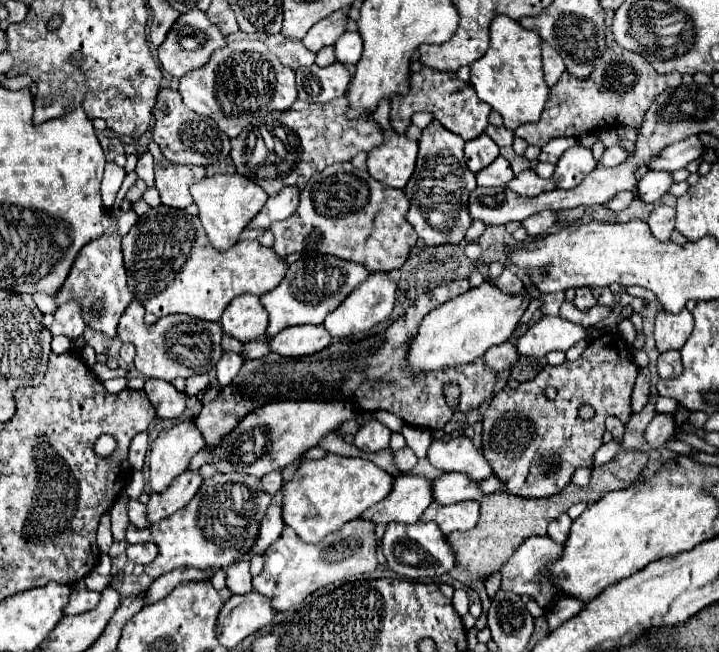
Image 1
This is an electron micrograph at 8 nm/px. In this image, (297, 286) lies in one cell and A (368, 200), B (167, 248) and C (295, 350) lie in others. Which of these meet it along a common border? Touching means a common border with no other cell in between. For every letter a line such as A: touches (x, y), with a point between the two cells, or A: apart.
A: touches (340, 258)
B: touches (277, 285)
C: touches (293, 325)

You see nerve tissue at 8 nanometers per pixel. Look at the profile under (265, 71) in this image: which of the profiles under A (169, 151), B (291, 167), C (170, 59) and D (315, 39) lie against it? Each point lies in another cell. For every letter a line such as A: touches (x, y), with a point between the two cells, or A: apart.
A: touches (203, 115)
B: touches (282, 110)
C: touches (204, 64)
D: apart

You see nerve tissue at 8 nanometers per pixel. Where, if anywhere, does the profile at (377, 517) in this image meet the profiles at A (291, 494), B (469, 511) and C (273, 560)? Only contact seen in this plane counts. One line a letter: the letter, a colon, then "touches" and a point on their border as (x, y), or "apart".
A: touches (372, 504)
B: touches (424, 510)
C: touches (368, 520)

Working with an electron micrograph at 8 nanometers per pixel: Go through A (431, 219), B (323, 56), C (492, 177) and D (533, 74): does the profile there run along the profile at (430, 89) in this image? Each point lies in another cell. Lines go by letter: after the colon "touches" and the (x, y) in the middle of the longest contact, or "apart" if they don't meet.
A: touches (448, 130)
B: apart
C: apart
D: touches (479, 97)

